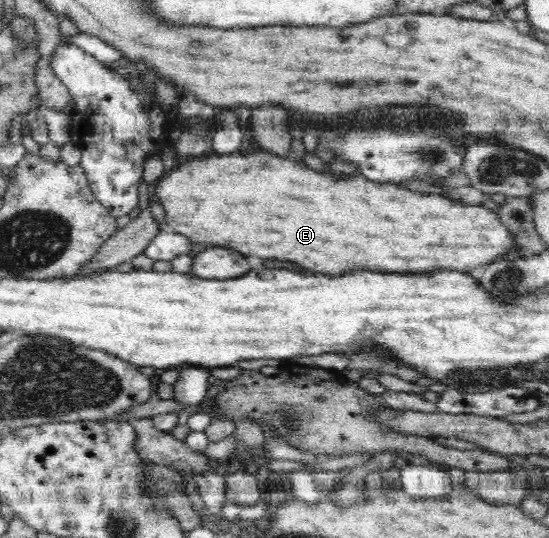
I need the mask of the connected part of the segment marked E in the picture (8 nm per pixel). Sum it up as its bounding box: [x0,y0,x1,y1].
[156,149,521,275]

